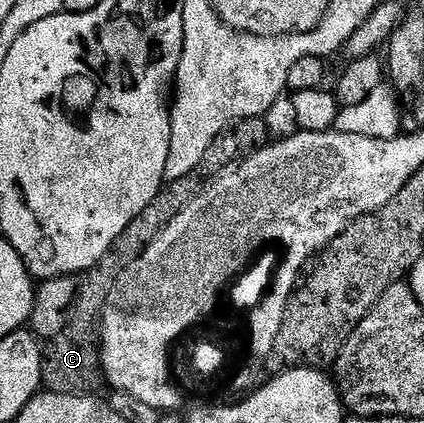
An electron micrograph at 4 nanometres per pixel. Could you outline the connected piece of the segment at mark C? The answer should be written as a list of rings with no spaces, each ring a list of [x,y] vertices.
[[[265,117],[243,119],[233,127],[233,135],[225,137],[220,134],[214,139],[201,160],[199,175],[194,173],[183,179],[168,182],[158,191],[155,199],[151,199],[151,203],[147,203],[147,207],[143,207],[143,211],[139,211],[139,215],[130,223],[127,231],[123,231],[123,235],[119,235],[119,239],[115,239],[115,243],[107,251],[107,255],[103,255],[103,259],[99,259],[97,267],[84,274],[81,294],[77,296],[77,305],[70,313],[68,323],[65,324],[59,335],[48,338],[43,349],[41,380],[48,392],[89,395],[103,385],[101,317],[105,314],[105,304],[111,291],[115,291],[115,283],[119,283],[123,271],[127,271],[127,267],[131,267],[131,263],[135,263],[135,259],[139,259],[139,255],[143,255],[143,251],[147,251],[147,247],[151,247],[153,240],[166,229],[171,223],[171,219],[175,219],[175,215],[179,215],[179,211],[183,211],[194,201],[203,188],[203,182],[212,182],[244,161],[243,151],[245,149],[247,149],[247,157],[249,157],[270,144],[271,136],[269,137],[269,129],[265,123],[267,123]]]

